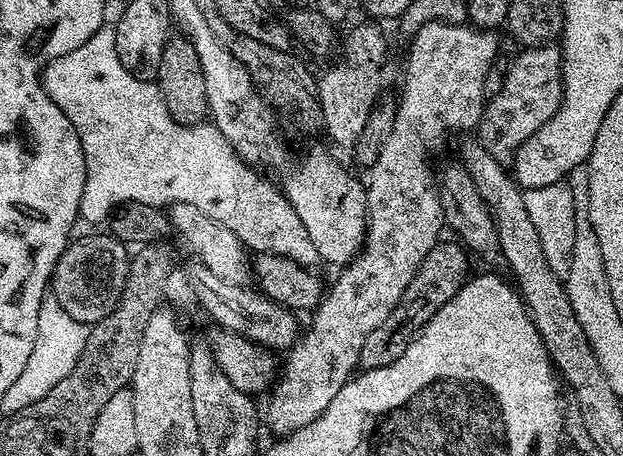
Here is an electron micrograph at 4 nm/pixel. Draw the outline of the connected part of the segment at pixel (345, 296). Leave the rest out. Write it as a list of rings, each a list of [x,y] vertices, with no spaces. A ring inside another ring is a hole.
[[[430,21],[430,23],[422,26],[411,37],[412,45],[408,48],[408,65],[404,68],[404,93],[398,97],[398,107],[395,109],[395,120],[393,128],[389,132],[389,136],[385,138],[384,144],[380,148],[377,160],[371,167],[367,169],[366,187],[368,189],[368,214],[366,217],[366,231],[362,241],[362,247],[347,264],[339,269],[340,277],[333,282],[325,291],[321,301],[316,305],[311,313],[312,325],[308,329],[303,329],[302,335],[297,339],[291,348],[287,349],[286,356],[288,361],[284,364],[284,377],[275,381],[274,387],[271,389],[268,400],[268,424],[277,433],[277,437],[283,438],[289,436],[294,430],[298,430],[302,426],[306,426],[310,422],[314,422],[326,410],[326,406],[330,406],[330,402],[334,402],[334,394],[338,394],[338,390],[342,390],[342,386],[348,380],[352,379],[357,371],[360,363],[360,355],[362,354],[362,346],[366,346],[366,338],[370,338],[370,334],[374,334],[374,330],[378,330],[378,326],[382,326],[382,322],[386,322],[386,318],[390,318],[390,314],[394,310],[394,306],[398,306],[398,302],[402,298],[402,294],[406,290],[406,286],[410,286],[410,278],[414,278],[414,274],[418,274],[418,266],[422,266],[422,258],[426,258],[426,254],[430,254],[430,250],[434,245],[441,243],[442,236],[440,231],[445,231],[444,211],[440,205],[440,193],[437,185],[434,183],[434,168],[428,165],[428,152],[436,152],[444,144],[448,132],[452,132],[455,128],[472,128],[475,129],[480,123],[480,118],[484,114],[484,105],[486,97],[484,95],[484,83],[486,82],[486,74],[497,63],[496,60],[496,35],[495,31],[486,28],[477,28],[471,23],[451,24],[446,21]]]

